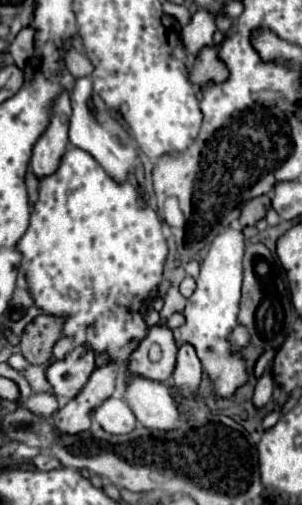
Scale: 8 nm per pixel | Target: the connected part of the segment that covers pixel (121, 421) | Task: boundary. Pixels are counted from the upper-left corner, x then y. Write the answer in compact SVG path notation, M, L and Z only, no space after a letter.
M107 399L97 411L95 411L95 417L93 417L107 433L113 433L113 435L125 435L125 433L131 433L137 425L137 419L135 415L131 413L131 407L123 401L123 399Z

